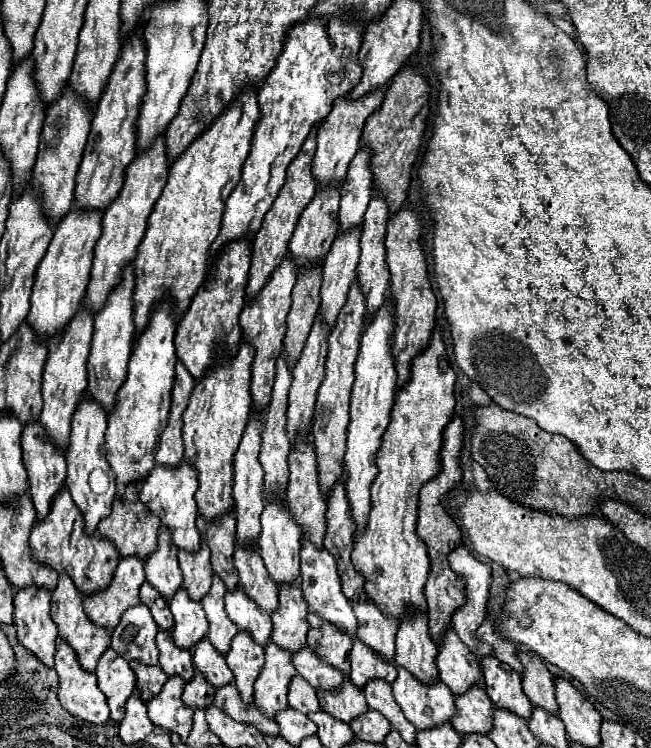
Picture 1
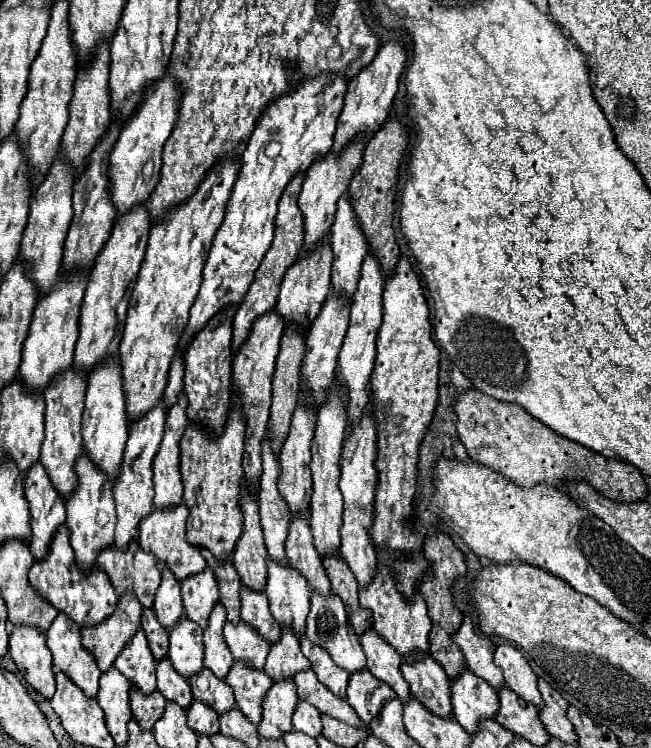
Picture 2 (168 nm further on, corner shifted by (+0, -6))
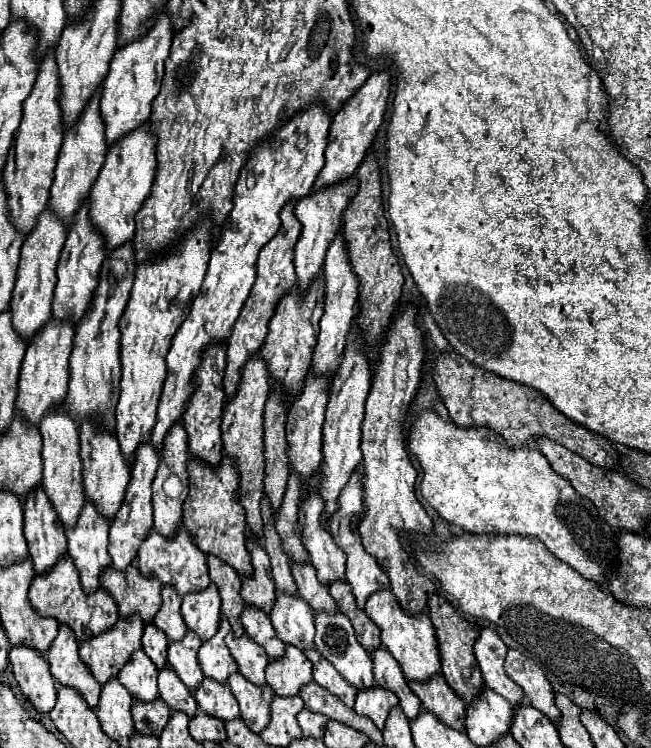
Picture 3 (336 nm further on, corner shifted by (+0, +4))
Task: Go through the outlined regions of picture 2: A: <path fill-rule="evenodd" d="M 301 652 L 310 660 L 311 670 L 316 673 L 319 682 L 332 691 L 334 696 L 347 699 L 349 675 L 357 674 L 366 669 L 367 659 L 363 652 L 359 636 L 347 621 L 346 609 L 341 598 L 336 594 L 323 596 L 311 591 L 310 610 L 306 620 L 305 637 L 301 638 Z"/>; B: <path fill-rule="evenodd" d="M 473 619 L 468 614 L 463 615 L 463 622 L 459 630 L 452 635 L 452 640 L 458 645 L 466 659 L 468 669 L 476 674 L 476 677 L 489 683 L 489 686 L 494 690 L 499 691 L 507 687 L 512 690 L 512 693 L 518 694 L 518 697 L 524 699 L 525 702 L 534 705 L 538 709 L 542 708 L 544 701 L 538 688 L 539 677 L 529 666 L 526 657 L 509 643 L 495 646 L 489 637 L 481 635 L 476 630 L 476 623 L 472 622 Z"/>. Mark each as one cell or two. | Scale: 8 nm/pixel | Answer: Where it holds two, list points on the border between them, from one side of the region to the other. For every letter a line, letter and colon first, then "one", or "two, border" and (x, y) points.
A: two, border (304, 637), (324, 648), (329, 657), (348, 675)
B: two, border (496, 646), (493, 652), (493, 661), (502, 672), (505, 686)

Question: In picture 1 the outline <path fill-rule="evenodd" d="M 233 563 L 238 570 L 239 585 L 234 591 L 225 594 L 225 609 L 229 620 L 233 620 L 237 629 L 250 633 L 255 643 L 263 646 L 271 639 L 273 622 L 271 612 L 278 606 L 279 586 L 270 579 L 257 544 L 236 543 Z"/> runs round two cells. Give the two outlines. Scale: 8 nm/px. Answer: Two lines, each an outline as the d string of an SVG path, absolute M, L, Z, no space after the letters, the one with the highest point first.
M236 543L233 563L238 570L239 585L249 599L265 612L276 610L279 586L270 579L258 545Z
M237 585L234 591L225 594L225 609L229 620L233 620L237 629L250 633L255 643L263 646L271 639L273 622L271 613L263 611Z

